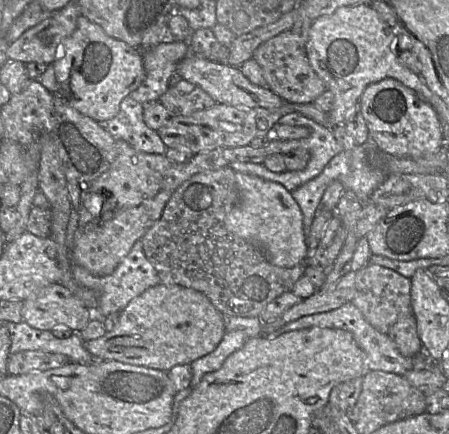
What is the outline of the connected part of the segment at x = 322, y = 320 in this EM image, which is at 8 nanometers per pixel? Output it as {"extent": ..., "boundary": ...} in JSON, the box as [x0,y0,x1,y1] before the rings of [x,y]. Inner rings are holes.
{"extent":[275,302,431,375],"boundary":[[[347,302],[334,310],[303,316],[297,320],[289,322],[288,324],[280,328],[275,333],[275,335],[280,335],[285,332],[302,330],[311,327],[342,329],[350,332],[356,344],[364,353],[365,369],[367,369],[368,371],[379,370],[399,375],[405,375],[406,372],[414,369],[415,366],[425,366],[426,364],[431,364],[431,359],[427,356],[426,353],[419,353],[414,358],[404,357],[399,352],[396,344],[389,337],[389,335],[381,333],[373,326],[371,326],[366,321],[360,310],[352,302]]]}

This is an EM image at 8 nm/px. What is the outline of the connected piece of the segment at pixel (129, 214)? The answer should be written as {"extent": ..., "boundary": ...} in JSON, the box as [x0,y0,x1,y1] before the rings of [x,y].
{"extent":[70,139,281,276],"boundary":[[[279,139],[272,140],[261,148],[252,147],[251,145],[219,147],[194,154],[189,162],[177,163],[169,160],[166,155],[141,152],[134,149],[124,140],[115,140],[115,158],[110,168],[86,185],[81,207],[74,209],[78,211],[79,220],[70,251],[72,265],[79,265],[96,276],[110,275],[121,260],[130,252],[135,242],[141,240],[147,230],[161,218],[165,205],[171,195],[184,181],[194,174],[218,170],[221,167],[229,166],[235,161],[262,164],[267,157],[273,154],[280,154],[280,142],[281,140]]]}

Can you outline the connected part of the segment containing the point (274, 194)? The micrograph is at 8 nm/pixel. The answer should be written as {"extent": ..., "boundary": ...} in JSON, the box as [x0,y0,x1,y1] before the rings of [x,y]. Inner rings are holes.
{"extent":[224,171,308,268],"boundary":[[[236,171],[235,178],[239,200],[224,219],[226,229],[259,247],[273,265],[292,268],[304,262],[308,256],[308,246],[303,214],[291,192],[282,184],[259,176]]]}

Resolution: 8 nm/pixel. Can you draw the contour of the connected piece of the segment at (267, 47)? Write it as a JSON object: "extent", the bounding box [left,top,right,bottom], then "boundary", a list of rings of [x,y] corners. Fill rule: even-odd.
{"extent":[253,30,326,103],"boundary":[[[291,30],[283,31],[262,43],[255,50],[253,59],[261,67],[268,87],[284,101],[313,103],[326,90],[325,83],[310,65],[305,42]]]}

